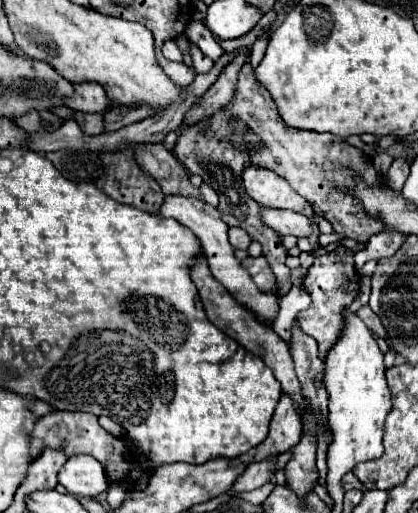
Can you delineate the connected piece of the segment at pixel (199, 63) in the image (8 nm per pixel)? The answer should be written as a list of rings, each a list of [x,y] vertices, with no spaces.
[[[190,44],[190,54],[192,54],[192,60],[194,60],[194,70],[198,74],[206,74],[214,66],[214,62],[208,56],[204,56],[196,44]]]

